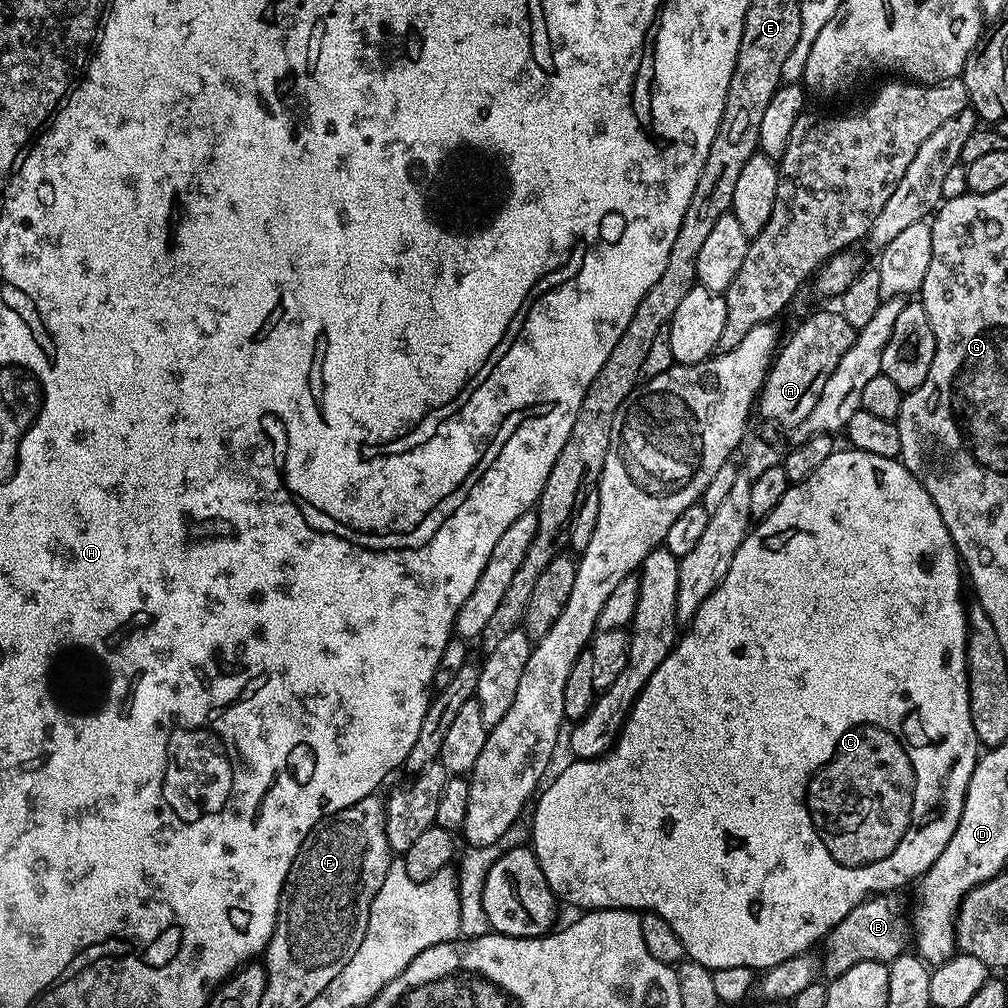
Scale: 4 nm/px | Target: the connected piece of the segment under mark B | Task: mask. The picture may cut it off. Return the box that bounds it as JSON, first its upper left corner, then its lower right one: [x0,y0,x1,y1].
[822,894,910,978]

